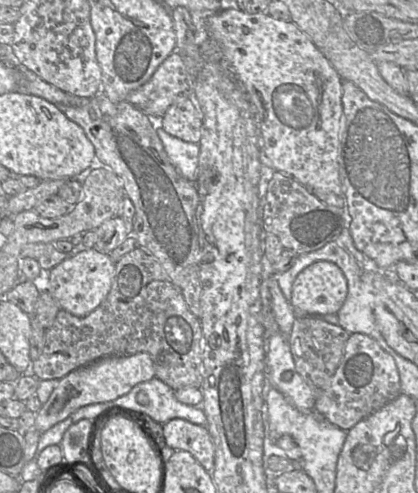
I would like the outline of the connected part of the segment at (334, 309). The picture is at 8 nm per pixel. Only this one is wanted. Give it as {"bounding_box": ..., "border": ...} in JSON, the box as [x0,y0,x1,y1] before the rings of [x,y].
{"bounding_box":[292,261,348,316],"border":[[[317,261],[302,270],[292,285],[292,308],[307,316],[337,313],[348,292],[342,270],[329,261]]]}

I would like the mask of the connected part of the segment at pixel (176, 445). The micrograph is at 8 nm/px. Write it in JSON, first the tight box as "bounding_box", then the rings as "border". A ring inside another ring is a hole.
{"bounding_box":[163,418,214,472],"border":[[[173,418],[163,424],[166,445],[174,450],[190,452],[209,472],[214,466],[214,447],[205,425],[182,418]]]}

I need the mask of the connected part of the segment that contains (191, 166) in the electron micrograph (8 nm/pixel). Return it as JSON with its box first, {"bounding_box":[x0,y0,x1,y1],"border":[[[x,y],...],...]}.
{"bounding_box":[156,126,200,182],"border":[[[156,126],[167,156],[178,172],[187,180],[196,182],[200,147],[199,143],[185,142]]]}

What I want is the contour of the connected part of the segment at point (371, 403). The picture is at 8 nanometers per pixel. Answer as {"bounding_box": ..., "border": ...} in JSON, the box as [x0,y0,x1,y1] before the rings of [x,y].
{"bounding_box":[314,334,401,431],"border":[[[351,334],[330,385],[315,399],[314,411],[330,424],[348,431],[401,393],[400,379],[393,357],[369,335]]]}

